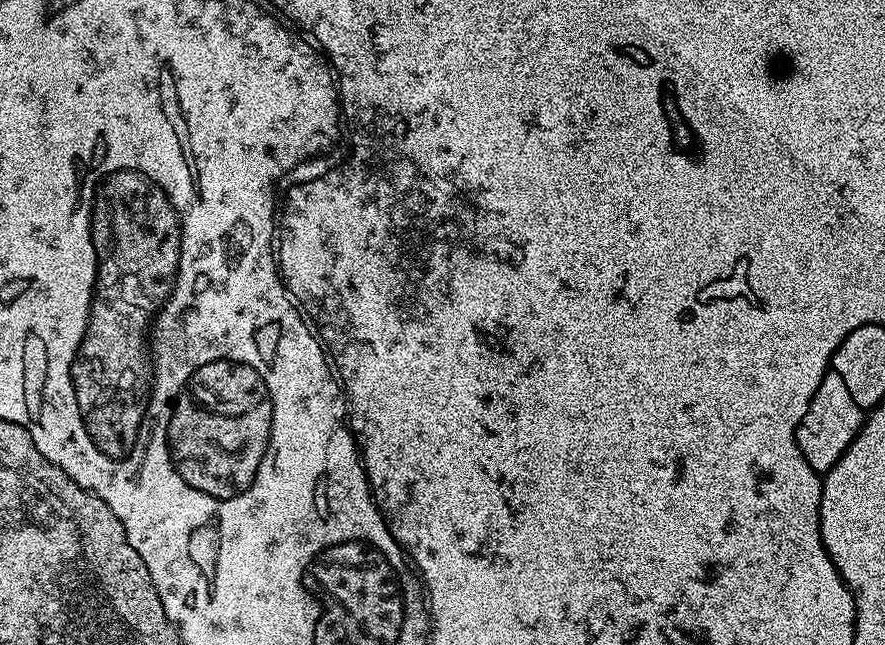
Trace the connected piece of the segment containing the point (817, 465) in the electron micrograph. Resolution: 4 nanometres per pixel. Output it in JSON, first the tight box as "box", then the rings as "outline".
{"box":[796,370,865,474],"outline":[[[829,370],[824,373],[802,422],[796,428],[798,450],[802,450],[806,462],[814,471],[821,474],[828,472],[854,442],[865,419],[865,409],[858,402],[854,402],[852,384],[846,379],[845,373]]]}

